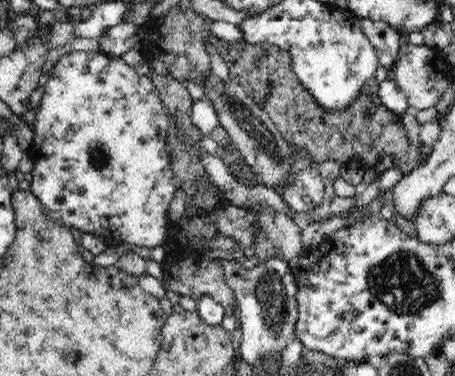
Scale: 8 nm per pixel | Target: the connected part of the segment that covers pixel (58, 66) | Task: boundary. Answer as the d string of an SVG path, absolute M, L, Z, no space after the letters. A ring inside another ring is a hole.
M74 51L62 55L51 70L51 75L46 82L44 96L36 107L35 121L32 124L34 131L33 148L35 149L33 158L34 168L31 172L33 178L30 182L30 190L34 196L45 205L50 217L60 221L67 228L73 231L80 230L84 233L92 233L103 238L116 238L124 243L136 244L136 246L146 246L146 248L156 248L162 246L167 238L167 210L170 201L174 198L176 184L172 163L167 149L167 136L169 133L169 114L163 105L162 97L149 75L140 75L134 71L133 65L129 65L121 57L111 57L97 52Z

